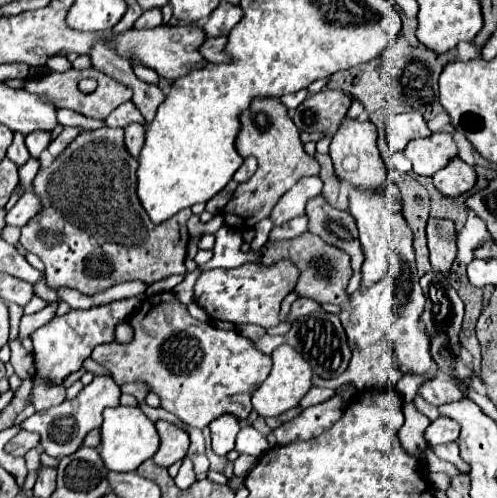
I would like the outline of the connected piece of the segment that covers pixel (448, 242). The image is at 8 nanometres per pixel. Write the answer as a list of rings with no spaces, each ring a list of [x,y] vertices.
[[[429,219],[427,221],[427,241],[429,241],[429,261],[435,271],[449,275],[451,265],[457,255],[455,245],[455,225],[449,219]]]

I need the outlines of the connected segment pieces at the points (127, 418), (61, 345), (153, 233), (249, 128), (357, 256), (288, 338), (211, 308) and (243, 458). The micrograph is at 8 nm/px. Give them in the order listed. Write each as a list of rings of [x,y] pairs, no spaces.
[[[113,407],[103,411],[103,425],[101,425],[101,445],[99,453],[109,471],[131,473],[143,461],[151,459],[159,449],[159,435],[155,423],[147,419],[147,415],[139,407]]]
[[[143,297],[121,299],[103,307],[93,307],[87,311],[71,309],[63,317],[55,317],[51,323],[31,333],[33,341],[33,359],[35,359],[35,377],[39,377],[47,385],[61,385],[71,373],[83,367],[83,361],[91,355],[93,347],[101,343],[111,343],[115,339],[115,327],[121,321],[127,321],[139,307]]]
[[[101,127],[97,131],[85,131],[81,133],[53,163],[51,167],[47,169],[41,169],[37,173],[37,177],[33,179],[33,191],[41,197],[43,201],[43,207],[45,211],[41,215],[37,215],[37,219],[31,219],[23,229],[21,229],[21,245],[29,251],[29,253],[35,253],[43,263],[45,263],[45,273],[47,273],[47,287],[57,291],[61,287],[69,287],[69,289],[77,289],[79,293],[83,295],[95,295],[97,291],[103,291],[103,289],[109,289],[117,283],[123,283],[123,281],[143,281],[145,285],[151,285],[151,283],[157,283],[169,275],[181,275],[185,273],[185,249],[190,240],[190,235],[187,232],[187,221],[193,213],[191,209],[185,209],[181,213],[177,213],[173,219],[161,223],[161,225],[155,225],[149,215],[145,213],[145,209],[141,207],[139,199],[137,199],[137,191],[135,191],[135,185],[137,185],[137,177],[135,177],[135,171],[137,171],[137,159],[131,157],[123,145],[123,129],[111,129],[111,127]]]
[[[277,97],[253,99],[249,109],[241,113],[241,131],[237,133],[237,153],[241,157],[253,155],[258,161],[254,175],[237,186],[233,199],[227,203],[223,213],[223,221],[227,227],[235,229],[253,229],[261,219],[269,217],[273,203],[297,183],[301,177],[317,175],[319,165],[313,157],[303,151],[303,143],[299,139],[299,131],[295,123],[289,119],[285,105]]]
[[[323,195],[309,199],[305,215],[309,217],[307,229],[313,235],[319,235],[321,239],[325,239],[327,243],[347,251],[351,255],[353,269],[359,271],[365,257],[363,257],[363,251],[359,245],[359,235],[357,235],[353,215],[331,207]]]
[[[313,311],[313,313],[309,313],[309,315],[301,317],[301,319],[297,319],[297,321],[291,325],[291,331],[289,331],[287,335],[271,337],[271,335],[265,333],[263,337],[259,337],[259,339],[253,341],[253,345],[255,345],[259,351],[267,353],[267,355],[271,355],[273,349],[279,347],[281,343],[287,343],[287,345],[291,345],[295,351],[299,351],[299,353],[303,355],[303,359],[305,359],[307,363],[311,363],[313,373],[319,375],[319,377],[325,377],[325,379],[341,375],[341,373],[347,369],[349,359],[351,359],[351,347],[349,347],[349,343],[347,343],[345,329],[343,329],[339,317],[337,317],[337,315],[331,315],[331,313],[325,313],[325,311]]]
[[[279,261],[271,267],[259,267],[257,263],[245,263],[237,269],[211,269],[202,272],[195,285],[195,301],[211,319],[231,321],[235,325],[255,323],[265,329],[279,323],[279,307],[289,291],[297,283],[297,267],[291,261]]]
[[[239,455],[239,459],[235,461],[235,475],[237,477],[245,477],[249,471],[253,471],[255,467],[255,457],[247,457],[247,455]]]

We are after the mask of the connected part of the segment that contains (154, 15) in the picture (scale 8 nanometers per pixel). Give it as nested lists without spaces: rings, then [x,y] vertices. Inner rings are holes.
[[[149,9],[135,21],[135,29],[157,27],[157,25],[161,25],[161,9]]]

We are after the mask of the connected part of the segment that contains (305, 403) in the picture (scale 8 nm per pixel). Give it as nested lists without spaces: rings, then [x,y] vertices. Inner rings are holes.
[[[311,387],[311,391],[301,399],[301,403],[299,403],[299,407],[301,409],[307,409],[307,407],[311,407],[311,405],[317,405],[317,403],[323,403],[323,401],[327,401],[327,399],[331,399],[335,395],[335,391],[333,389],[323,389],[323,387]]]

